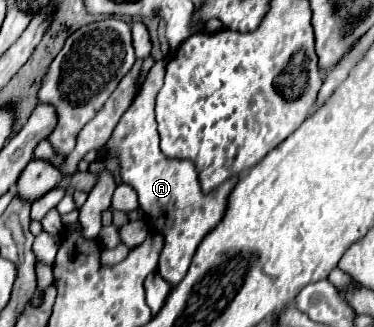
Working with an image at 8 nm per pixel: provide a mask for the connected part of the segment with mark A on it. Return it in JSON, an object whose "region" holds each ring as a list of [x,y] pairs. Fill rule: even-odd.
{"region":[[[163,59],[150,69],[133,103],[117,123],[113,137],[97,151],[97,159],[105,161],[109,157],[115,157],[119,161],[121,179],[125,179],[125,183],[137,191],[139,207],[147,213],[151,229],[165,235],[165,247],[161,251],[157,271],[165,281],[177,285],[185,277],[199,241],[223,217],[227,195],[237,183],[237,177],[231,177],[229,181],[219,185],[213,193],[203,195],[195,165],[181,159],[169,159],[161,153],[157,121],[155,121],[155,97],[163,85],[165,68],[166,62]]]}

